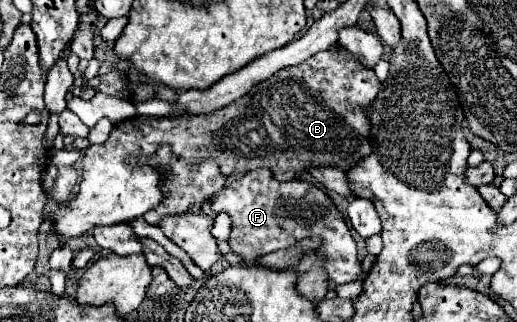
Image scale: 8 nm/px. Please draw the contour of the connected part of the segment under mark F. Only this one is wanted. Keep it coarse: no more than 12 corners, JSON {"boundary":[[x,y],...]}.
{"boundary":[[268,169],[210,199],[234,253],[256,257],[316,235],[328,277],[358,279],[350,229],[310,181]]}

